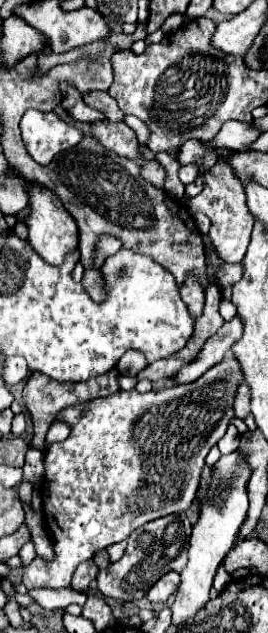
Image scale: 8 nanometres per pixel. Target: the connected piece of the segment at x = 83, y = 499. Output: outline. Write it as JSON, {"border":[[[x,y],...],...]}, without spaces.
{"border":[[[229,355],[193,383],[171,383],[143,395],[137,391],[121,391],[111,397],[99,397],[61,409],[55,421],[67,423],[71,433],[65,441],[49,445],[45,453],[43,483],[43,509],[55,545],[55,559],[45,561],[35,557],[25,567],[23,585],[27,589],[69,587],[77,565],[91,559],[95,551],[127,539],[133,529],[153,519],[187,511],[195,499],[199,473],[209,449],[217,445],[225,435],[229,421],[235,417],[233,401],[243,381],[245,377],[237,357]]]}

